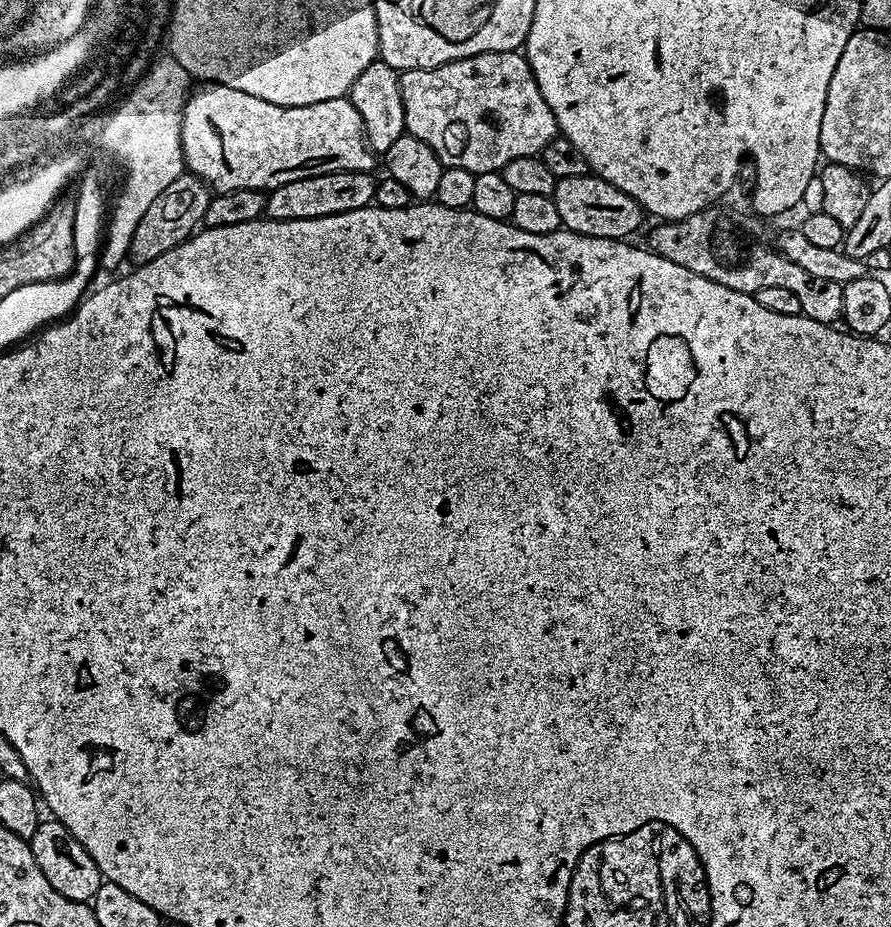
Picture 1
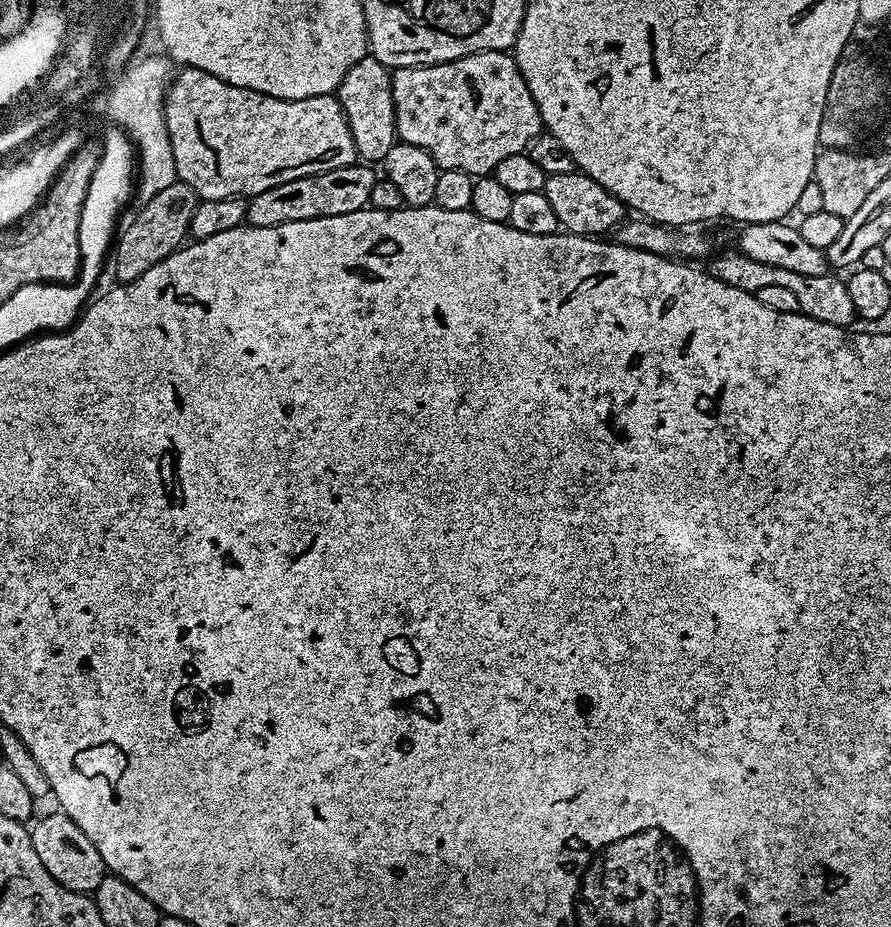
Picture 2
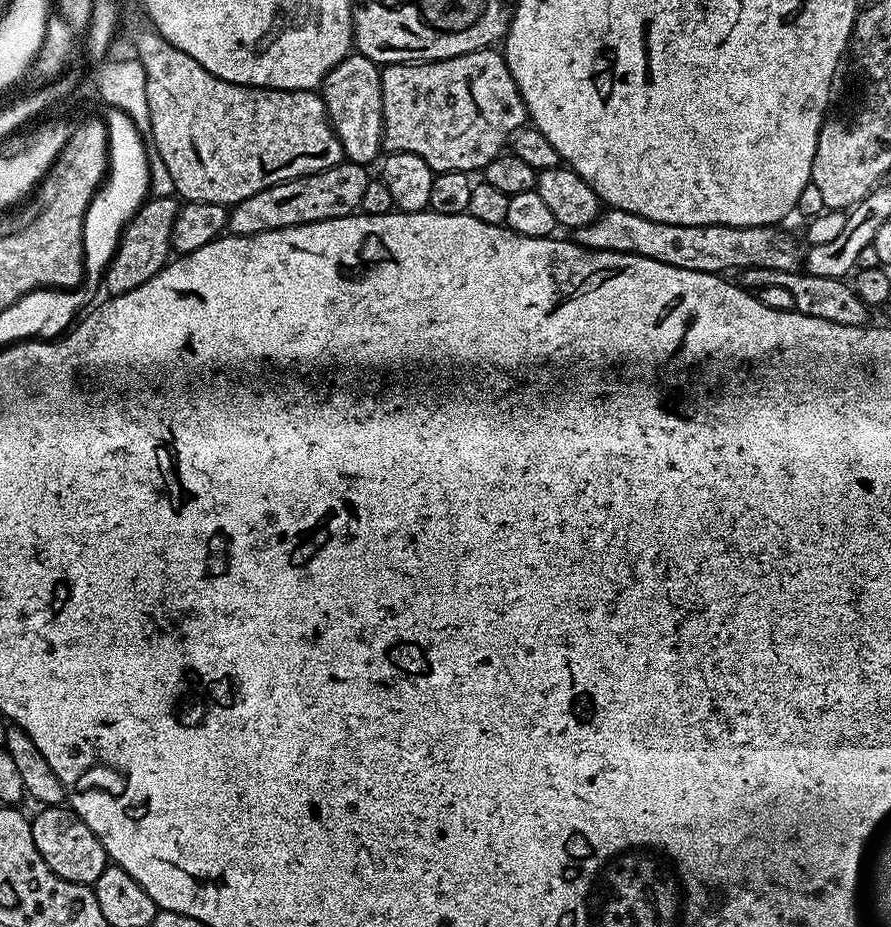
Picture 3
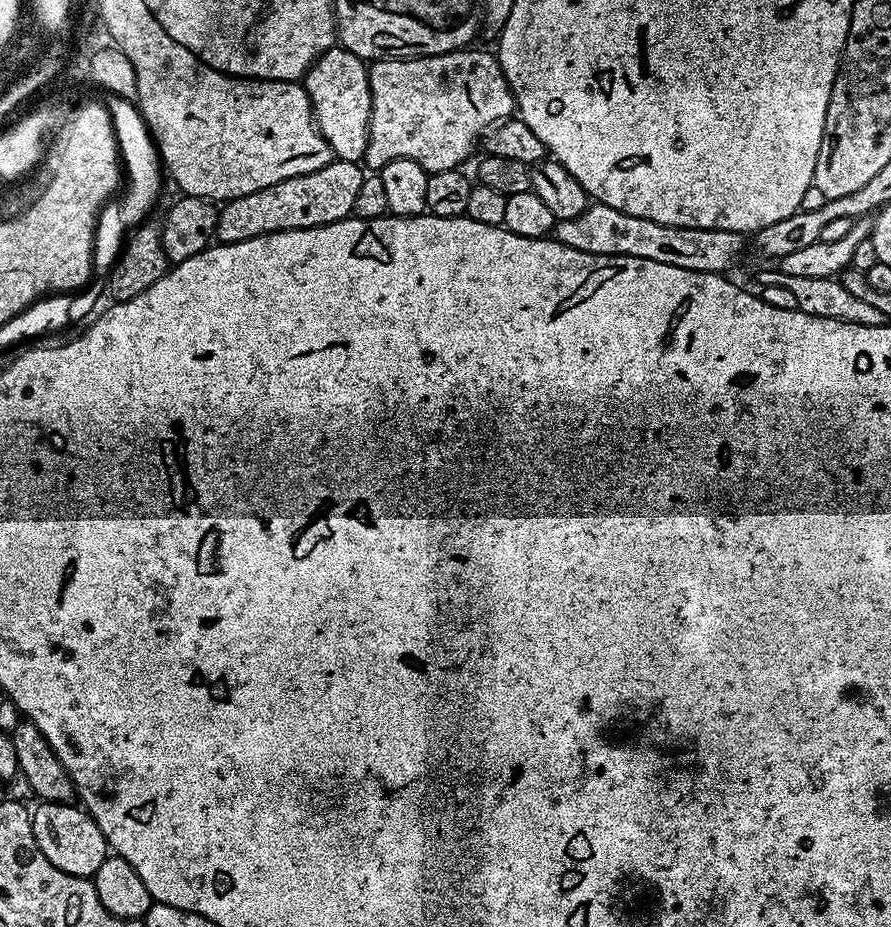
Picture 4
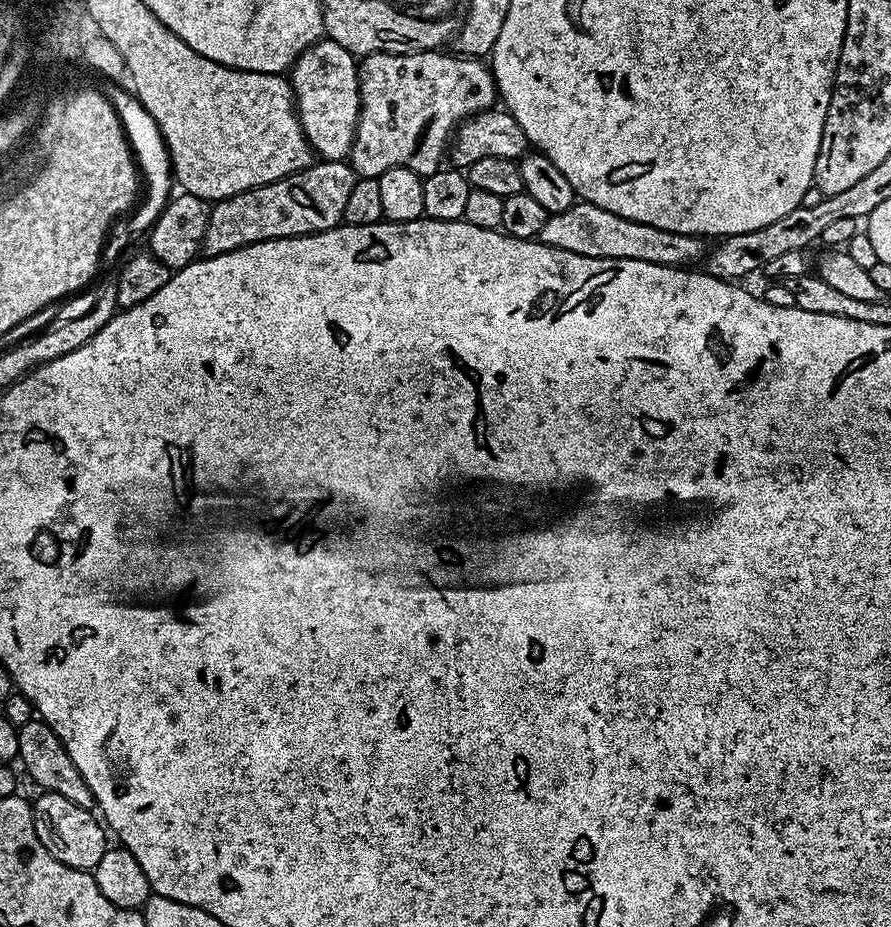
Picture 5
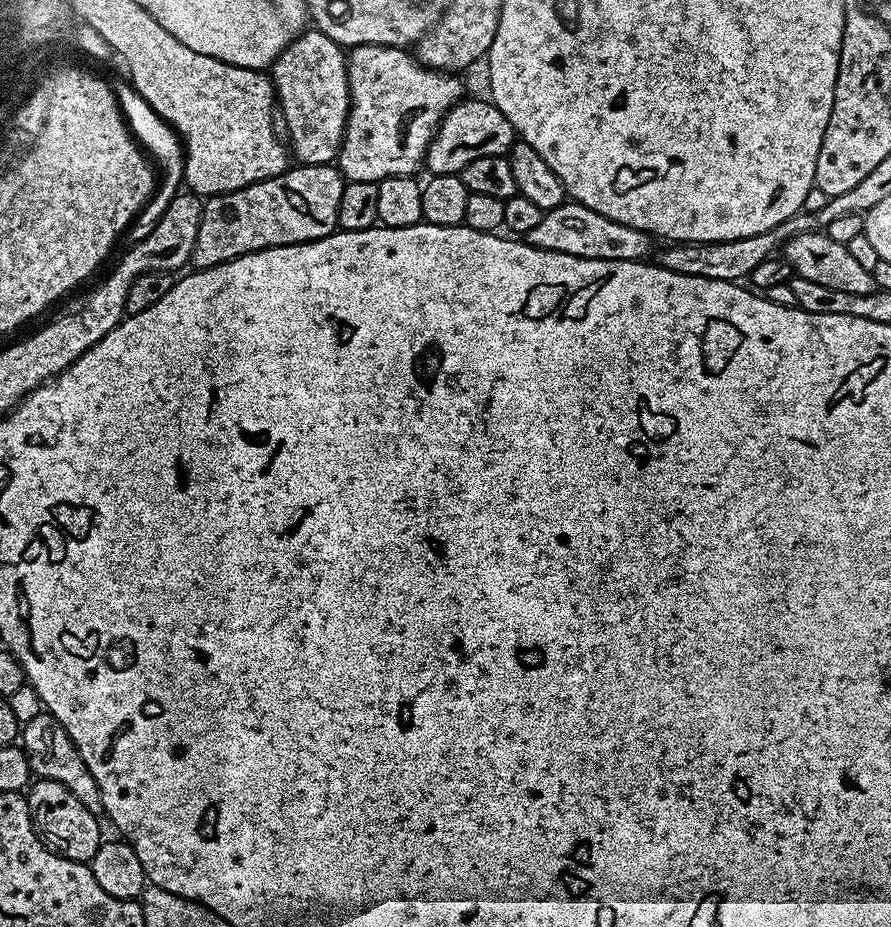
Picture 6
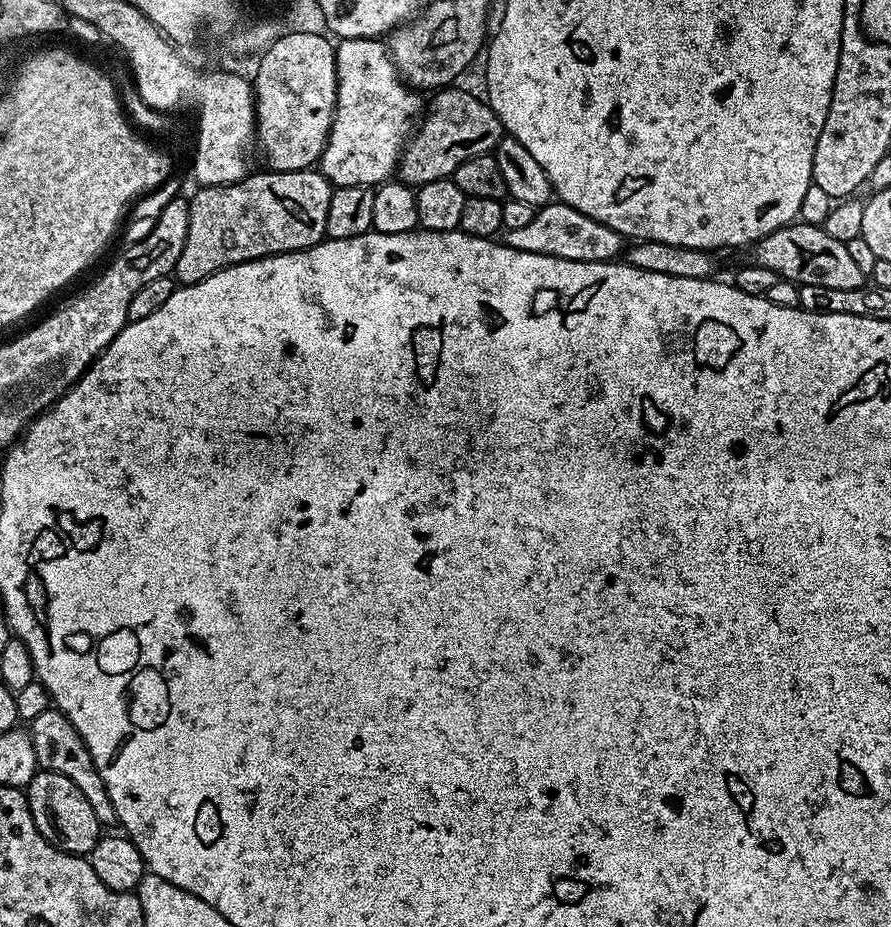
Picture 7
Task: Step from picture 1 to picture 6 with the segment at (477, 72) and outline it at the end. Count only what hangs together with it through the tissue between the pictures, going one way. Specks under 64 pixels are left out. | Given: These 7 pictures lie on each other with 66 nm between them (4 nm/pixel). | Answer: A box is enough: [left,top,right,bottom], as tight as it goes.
[338,44,465,184]

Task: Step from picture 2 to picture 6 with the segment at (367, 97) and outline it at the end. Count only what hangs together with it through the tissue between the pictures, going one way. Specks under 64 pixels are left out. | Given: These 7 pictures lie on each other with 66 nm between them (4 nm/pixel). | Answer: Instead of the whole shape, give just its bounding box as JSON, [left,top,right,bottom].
[270,30,348,164]

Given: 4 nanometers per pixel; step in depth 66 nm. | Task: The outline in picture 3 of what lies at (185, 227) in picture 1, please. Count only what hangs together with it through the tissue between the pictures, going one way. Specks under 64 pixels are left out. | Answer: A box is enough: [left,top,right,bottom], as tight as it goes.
[102,195,181,296]

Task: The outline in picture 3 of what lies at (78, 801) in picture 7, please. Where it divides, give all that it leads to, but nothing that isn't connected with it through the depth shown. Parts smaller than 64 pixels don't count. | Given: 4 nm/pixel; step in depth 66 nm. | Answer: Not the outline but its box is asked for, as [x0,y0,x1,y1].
[31,806,110,886]

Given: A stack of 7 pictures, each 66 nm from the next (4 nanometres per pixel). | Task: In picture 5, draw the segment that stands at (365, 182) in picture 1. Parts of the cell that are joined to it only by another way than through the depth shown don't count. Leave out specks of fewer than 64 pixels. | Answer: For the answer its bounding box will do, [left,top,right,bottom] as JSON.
[202,160,357,256]

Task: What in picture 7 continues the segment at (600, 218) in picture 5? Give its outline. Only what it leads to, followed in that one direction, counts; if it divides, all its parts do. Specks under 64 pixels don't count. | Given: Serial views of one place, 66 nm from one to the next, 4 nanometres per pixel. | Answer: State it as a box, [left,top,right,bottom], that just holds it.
[502,202,625,262]

